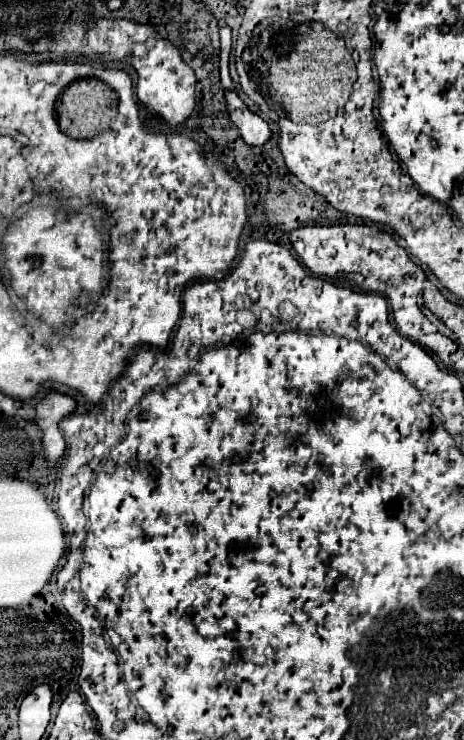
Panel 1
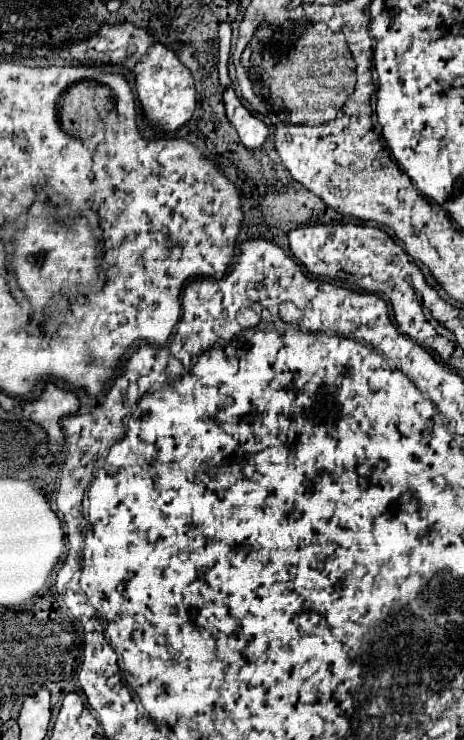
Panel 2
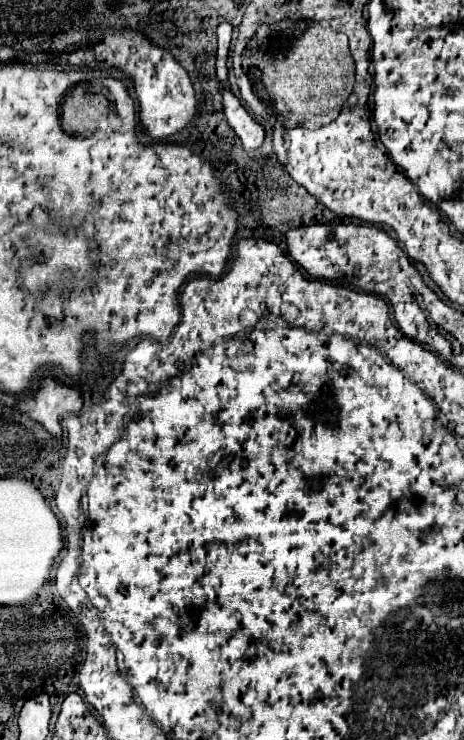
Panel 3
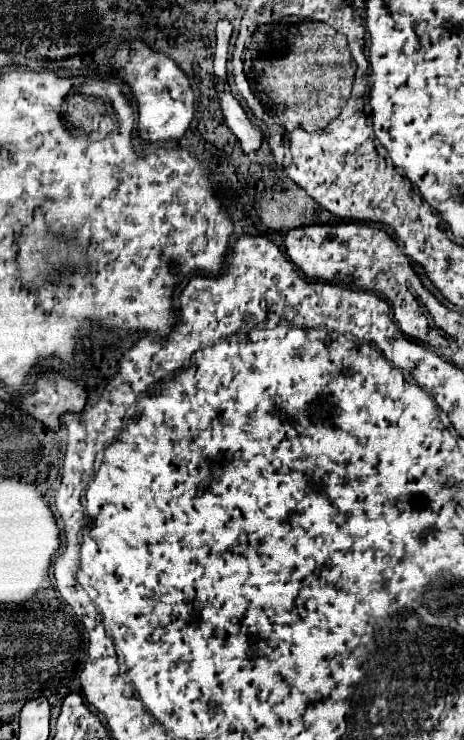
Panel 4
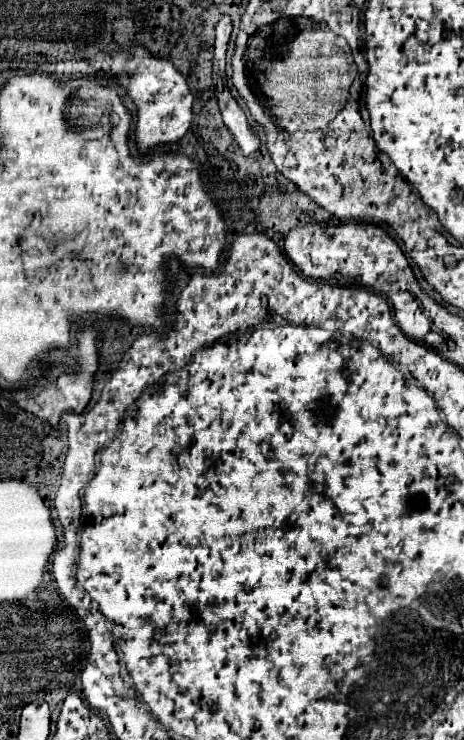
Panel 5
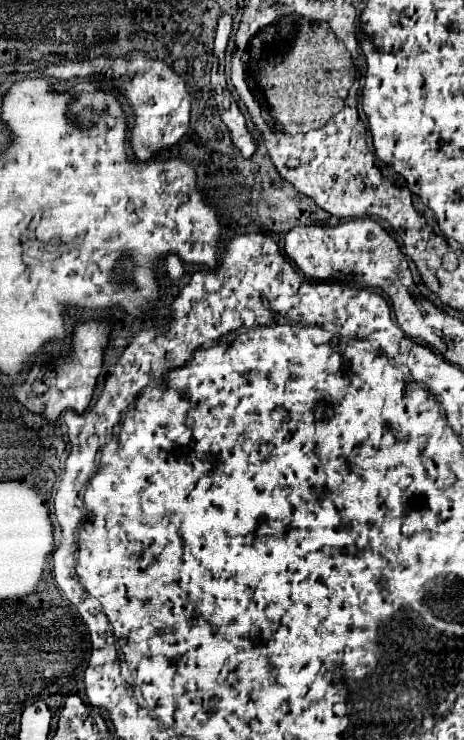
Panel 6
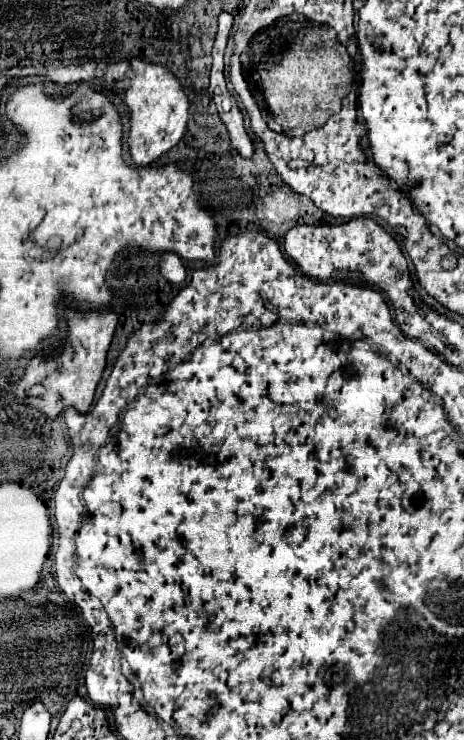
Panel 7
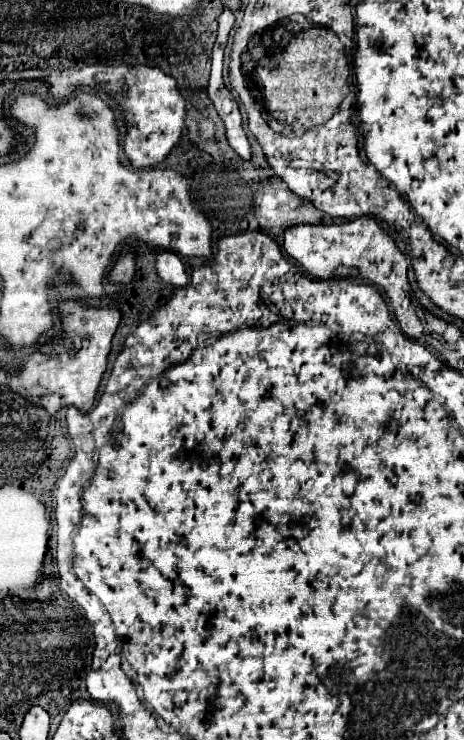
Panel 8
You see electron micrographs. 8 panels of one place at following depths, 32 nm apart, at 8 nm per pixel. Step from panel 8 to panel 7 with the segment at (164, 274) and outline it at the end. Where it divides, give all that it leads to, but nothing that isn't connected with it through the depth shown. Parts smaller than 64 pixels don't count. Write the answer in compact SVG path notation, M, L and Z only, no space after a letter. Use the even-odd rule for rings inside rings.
M172 252L160 256L158 268L160 268L160 274L164 276L164 280L168 280L168 282L172 282L172 284L182 284L182 282L186 280L184 264L182 264L180 256L176 256L176 254L172 254Z

